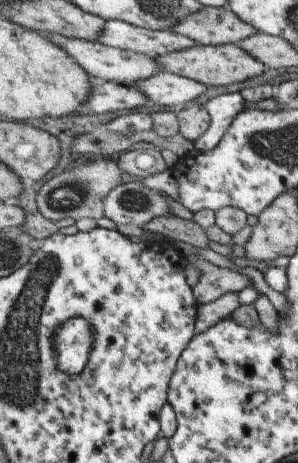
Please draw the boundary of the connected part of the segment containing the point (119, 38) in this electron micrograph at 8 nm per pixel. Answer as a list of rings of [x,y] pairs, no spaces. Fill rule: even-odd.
[[[107,20],[97,41],[153,58],[187,50],[198,44],[191,37],[184,37],[170,30],[154,31],[120,20]]]

